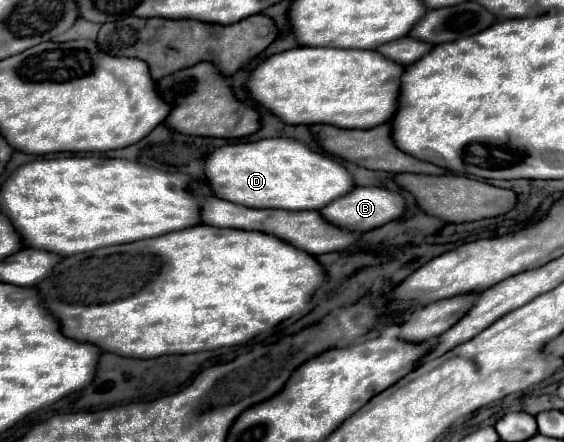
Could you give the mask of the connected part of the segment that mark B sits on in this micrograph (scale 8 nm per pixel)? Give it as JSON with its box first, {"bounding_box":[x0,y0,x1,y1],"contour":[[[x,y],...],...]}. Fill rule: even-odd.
{"bounding_box":[319,187,405,231],"contour":[[[355,187],[345,197],[319,209],[333,225],[345,225],[345,229],[371,231],[405,213],[405,201],[401,195],[383,187]]]}

